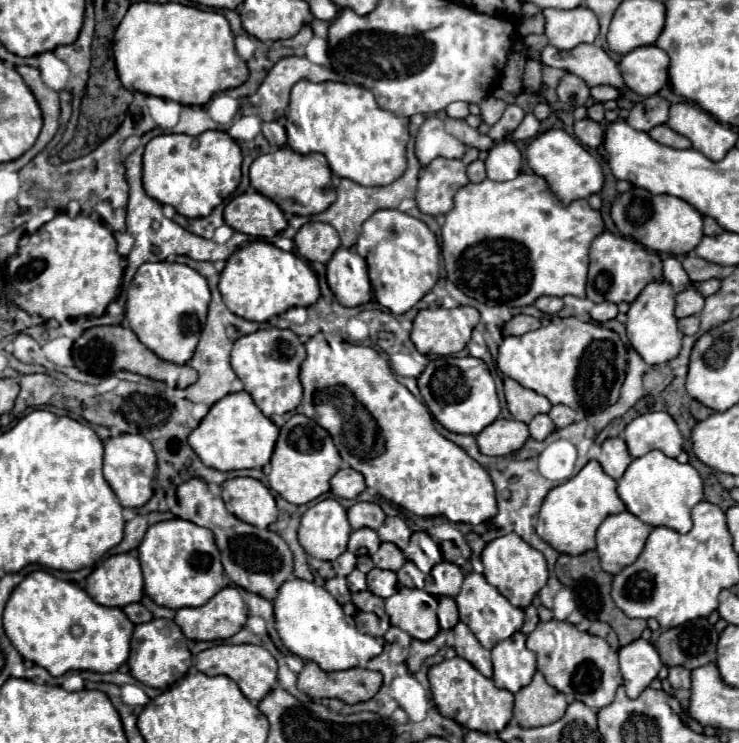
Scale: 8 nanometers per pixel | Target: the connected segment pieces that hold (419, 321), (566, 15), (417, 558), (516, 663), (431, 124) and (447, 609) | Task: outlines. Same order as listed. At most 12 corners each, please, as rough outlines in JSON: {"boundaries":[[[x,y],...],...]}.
{"boundaries":[[[474,307],[418,311],[410,339],[422,355],[466,347]],[[588,7],[542,9],[544,35],[558,49],[594,43],[596,15]],[[416,541],[408,544],[404,555],[422,573],[443,560],[440,546],[434,557],[428,557]],[[516,631],[492,649],[492,681],[516,693],[536,673],[536,655]],[[436,115],[416,133],[422,165],[436,157],[462,159],[468,147],[444,131]],[[440,597],[440,629],[458,623],[458,607],[452,597]]]}

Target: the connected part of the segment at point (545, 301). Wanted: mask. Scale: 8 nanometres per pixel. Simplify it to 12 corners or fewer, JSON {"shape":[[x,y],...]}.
{"shape":[[538,297],[534,307],[556,315],[564,307],[560,297]]}

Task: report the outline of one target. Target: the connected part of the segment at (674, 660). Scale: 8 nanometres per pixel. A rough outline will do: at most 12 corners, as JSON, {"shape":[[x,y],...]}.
{"shape":[[706,619],[672,627],[656,641],[664,665],[696,669],[716,659]]}

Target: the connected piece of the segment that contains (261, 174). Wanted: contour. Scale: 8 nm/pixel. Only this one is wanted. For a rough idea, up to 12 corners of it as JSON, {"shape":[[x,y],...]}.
{"shape":[[288,147],[254,159],[250,185],[288,215],[336,201],[320,153]]}

